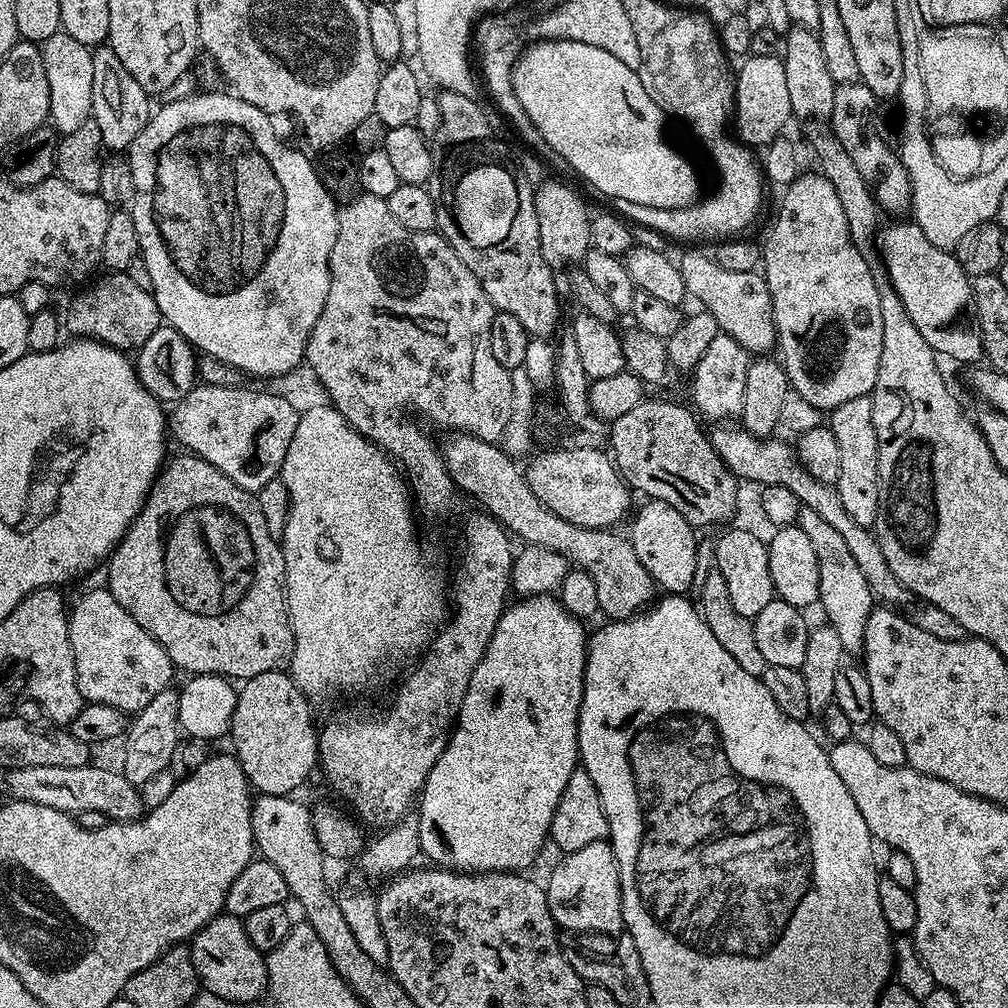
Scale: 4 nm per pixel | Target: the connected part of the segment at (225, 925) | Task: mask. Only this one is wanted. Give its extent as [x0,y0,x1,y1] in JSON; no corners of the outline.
[190,914,268,1006]

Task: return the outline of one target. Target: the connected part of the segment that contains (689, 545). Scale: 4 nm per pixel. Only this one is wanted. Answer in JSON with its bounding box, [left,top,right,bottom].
[630,498,698,594]

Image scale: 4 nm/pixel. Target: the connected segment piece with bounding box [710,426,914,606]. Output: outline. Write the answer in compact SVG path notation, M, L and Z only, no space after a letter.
M716 426L711 429L710 439L714 450L722 458L722 462L732 472L732 475L741 480L753 480L762 485L777 484L786 486L786 490L799 498L803 507L816 511L824 521L830 522L842 539L846 541L846 547L850 549L850 555L854 562L858 562L862 575L870 586L873 597L884 606L911 605L914 597L909 588L890 570L890 562L886 562L886 554L882 554L882 546L876 541L875 531L871 528L858 526L846 510L842 510L842 498L838 498L835 487L830 484L818 482L816 478L802 466L802 462L796 457L796 449L791 443L777 438L761 438L750 434L743 426Z

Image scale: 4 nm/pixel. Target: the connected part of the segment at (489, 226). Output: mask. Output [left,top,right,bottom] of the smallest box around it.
[453,165,517,246]

